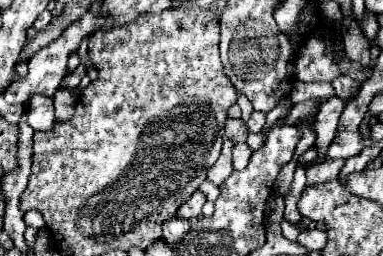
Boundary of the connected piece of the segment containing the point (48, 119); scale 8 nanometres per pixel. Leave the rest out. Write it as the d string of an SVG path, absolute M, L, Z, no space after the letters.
M32 95L30 107L26 109L28 125L34 131L48 131L54 125L54 101L44 95Z

